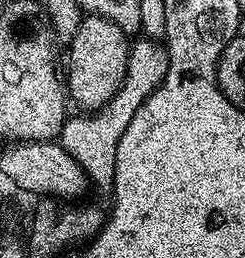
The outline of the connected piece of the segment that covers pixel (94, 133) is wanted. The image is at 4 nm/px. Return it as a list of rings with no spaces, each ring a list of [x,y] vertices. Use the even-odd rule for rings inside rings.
[[[139,37],[130,44],[127,52],[127,72],[123,83],[115,96],[98,111],[75,113],[63,124],[58,142],[69,157],[87,174],[88,180],[99,187],[110,188],[115,181],[115,162],[117,161],[117,145],[129,129],[129,121],[141,109],[145,100],[155,92],[155,88],[167,76],[167,49],[162,42]],[[136,42],[136,43],[135,43]],[[75,115],[75,116],[74,116]]]

